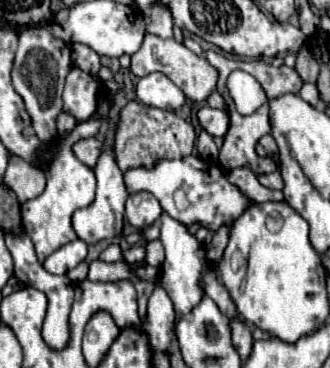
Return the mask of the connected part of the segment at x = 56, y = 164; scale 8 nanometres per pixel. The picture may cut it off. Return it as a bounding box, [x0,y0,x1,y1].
[21,88,111,262]

